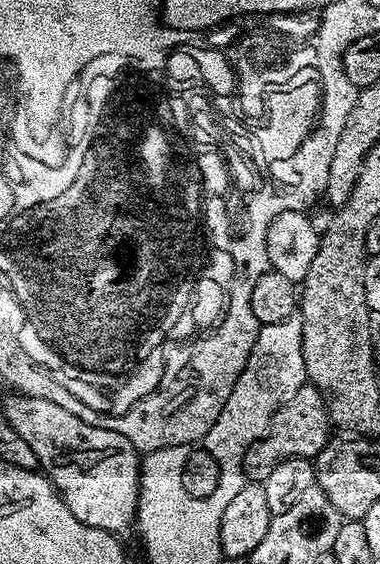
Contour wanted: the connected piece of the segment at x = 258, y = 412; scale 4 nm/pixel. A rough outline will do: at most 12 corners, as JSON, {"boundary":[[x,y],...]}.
{"boundary":[[267,324],[231,391],[241,450],[306,385],[301,324]]}

